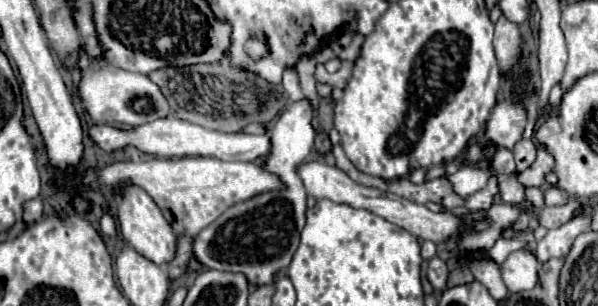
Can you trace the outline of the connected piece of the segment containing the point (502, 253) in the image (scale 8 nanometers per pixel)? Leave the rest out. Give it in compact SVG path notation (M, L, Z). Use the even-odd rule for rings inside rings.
M498 238L498 242L494 244L494 248L490 248L490 258L496 260L498 264L502 264L510 252L514 250L520 250L524 248L526 244L524 242L518 242L518 240L506 240L506 238Z

